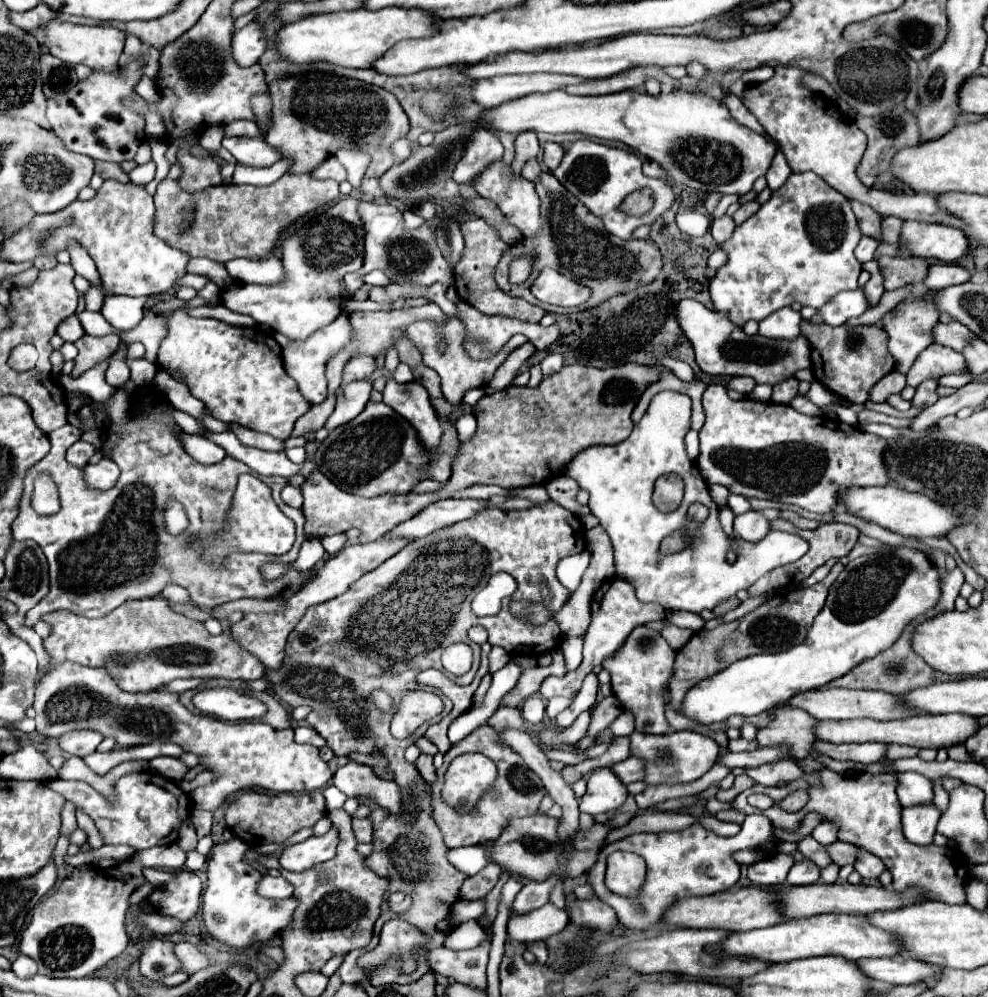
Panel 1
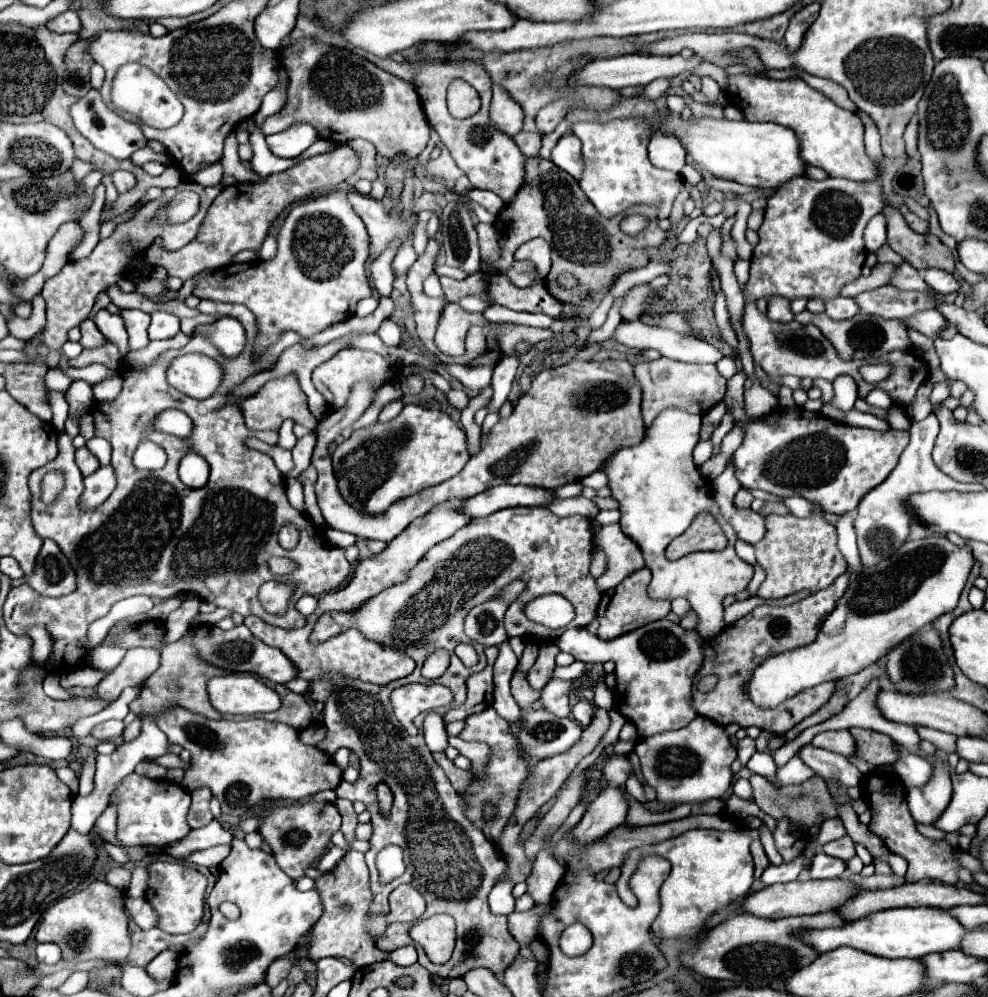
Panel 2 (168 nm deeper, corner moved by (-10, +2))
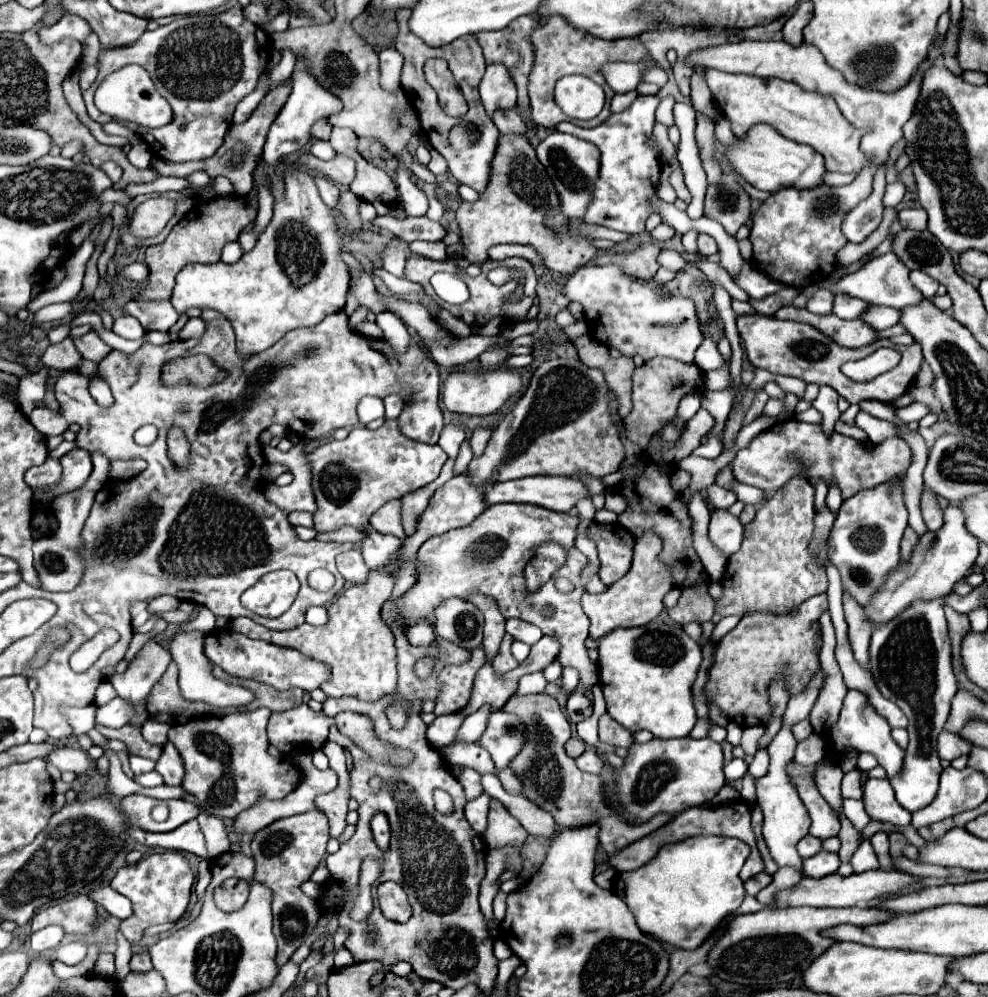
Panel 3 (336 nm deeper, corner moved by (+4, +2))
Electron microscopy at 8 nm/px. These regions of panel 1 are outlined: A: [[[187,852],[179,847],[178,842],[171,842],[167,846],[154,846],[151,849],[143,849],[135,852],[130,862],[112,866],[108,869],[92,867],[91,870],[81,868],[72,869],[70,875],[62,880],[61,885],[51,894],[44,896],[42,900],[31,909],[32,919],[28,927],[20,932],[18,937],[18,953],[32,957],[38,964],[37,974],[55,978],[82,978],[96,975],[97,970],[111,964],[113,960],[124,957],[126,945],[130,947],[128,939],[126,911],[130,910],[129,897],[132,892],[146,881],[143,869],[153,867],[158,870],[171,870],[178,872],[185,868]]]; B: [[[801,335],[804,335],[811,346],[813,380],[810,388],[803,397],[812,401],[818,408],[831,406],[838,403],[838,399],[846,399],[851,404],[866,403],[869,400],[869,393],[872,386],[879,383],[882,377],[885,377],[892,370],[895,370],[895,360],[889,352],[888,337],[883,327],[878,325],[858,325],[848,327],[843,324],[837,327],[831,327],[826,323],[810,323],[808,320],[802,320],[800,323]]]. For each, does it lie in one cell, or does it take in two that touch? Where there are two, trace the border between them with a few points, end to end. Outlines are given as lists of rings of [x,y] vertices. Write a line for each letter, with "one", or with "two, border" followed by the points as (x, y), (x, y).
A: one
B: two, border (814, 380), (819, 380), (838, 398)

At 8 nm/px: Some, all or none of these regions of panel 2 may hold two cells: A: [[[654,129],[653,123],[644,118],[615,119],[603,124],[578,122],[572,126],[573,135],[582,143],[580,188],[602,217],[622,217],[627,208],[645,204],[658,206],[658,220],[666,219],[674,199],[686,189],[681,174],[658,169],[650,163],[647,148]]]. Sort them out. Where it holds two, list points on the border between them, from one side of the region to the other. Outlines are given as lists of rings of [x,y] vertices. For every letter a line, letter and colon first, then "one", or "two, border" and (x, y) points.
A: one

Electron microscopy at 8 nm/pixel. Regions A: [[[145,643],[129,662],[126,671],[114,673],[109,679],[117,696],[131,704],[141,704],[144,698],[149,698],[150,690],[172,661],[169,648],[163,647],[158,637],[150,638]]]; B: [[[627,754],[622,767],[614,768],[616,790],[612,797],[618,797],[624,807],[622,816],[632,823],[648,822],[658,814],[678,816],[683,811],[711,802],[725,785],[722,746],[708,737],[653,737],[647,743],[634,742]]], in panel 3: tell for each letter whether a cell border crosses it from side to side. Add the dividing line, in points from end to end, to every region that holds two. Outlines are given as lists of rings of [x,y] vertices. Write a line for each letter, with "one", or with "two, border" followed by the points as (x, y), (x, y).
A: one
B: one

